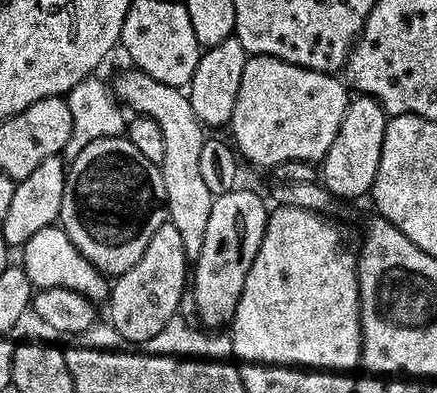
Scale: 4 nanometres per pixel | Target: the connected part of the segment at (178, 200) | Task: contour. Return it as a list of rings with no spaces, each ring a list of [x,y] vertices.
[[[136,69],[128,70],[119,72],[111,79],[111,90],[118,103],[130,112],[151,117],[155,125],[163,129],[167,153],[163,153],[163,161],[159,166],[165,190],[167,219],[180,234],[187,257],[195,261],[199,257],[199,249],[203,249],[203,237],[215,198],[203,182],[199,169],[199,156],[207,138],[204,124],[201,124],[199,117],[195,117],[195,109],[191,109],[191,101],[182,88],[163,85],[163,81],[155,81],[155,77],[147,77],[147,73]]]

